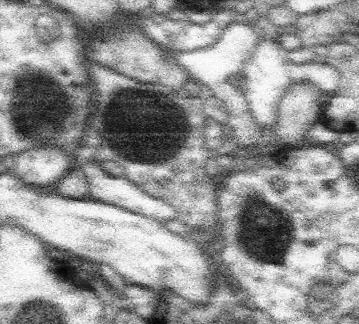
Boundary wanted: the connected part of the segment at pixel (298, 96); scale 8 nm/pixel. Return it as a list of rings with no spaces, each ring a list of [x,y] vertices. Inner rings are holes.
[[[295,81],[287,87],[285,94],[282,96],[277,110],[277,122],[275,129],[271,134],[275,136],[279,144],[291,144],[295,146],[299,140],[308,140],[307,131],[317,122],[322,122],[322,109],[324,102],[321,99],[323,91],[311,81]]]

